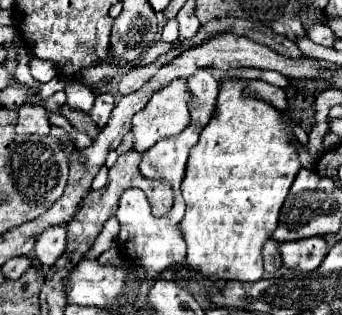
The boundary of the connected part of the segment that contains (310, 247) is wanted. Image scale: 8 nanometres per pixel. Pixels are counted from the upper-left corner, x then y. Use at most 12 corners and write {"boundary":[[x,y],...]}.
{"boundary":[[322,237],[282,243],[288,269],[314,271],[326,257]]}

